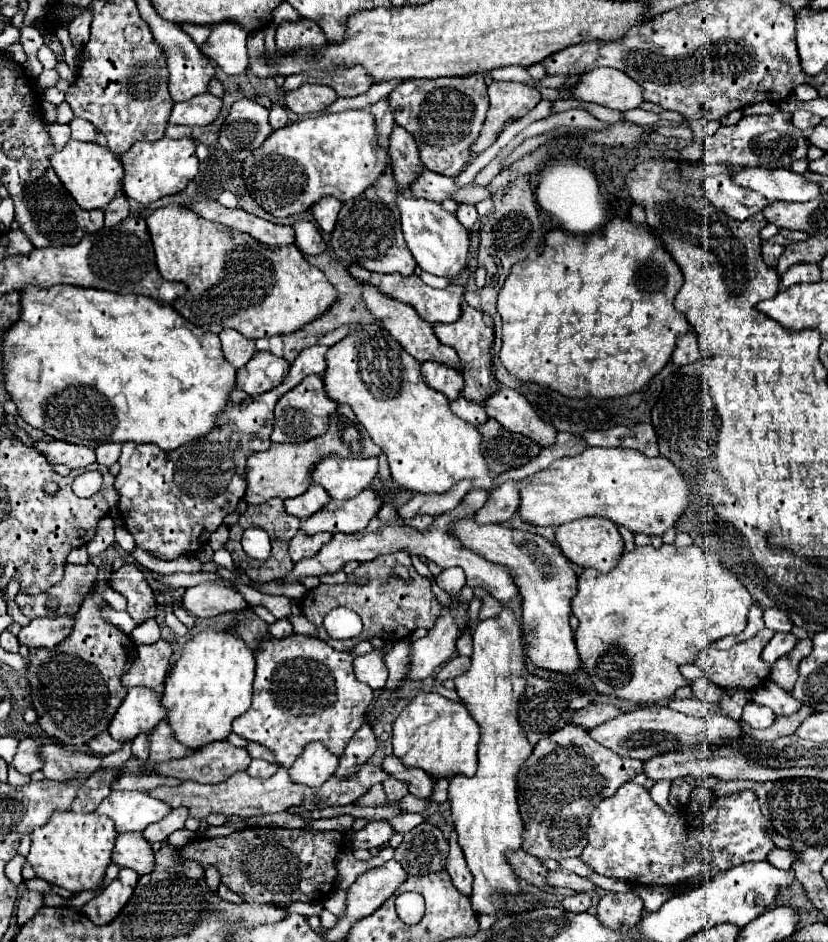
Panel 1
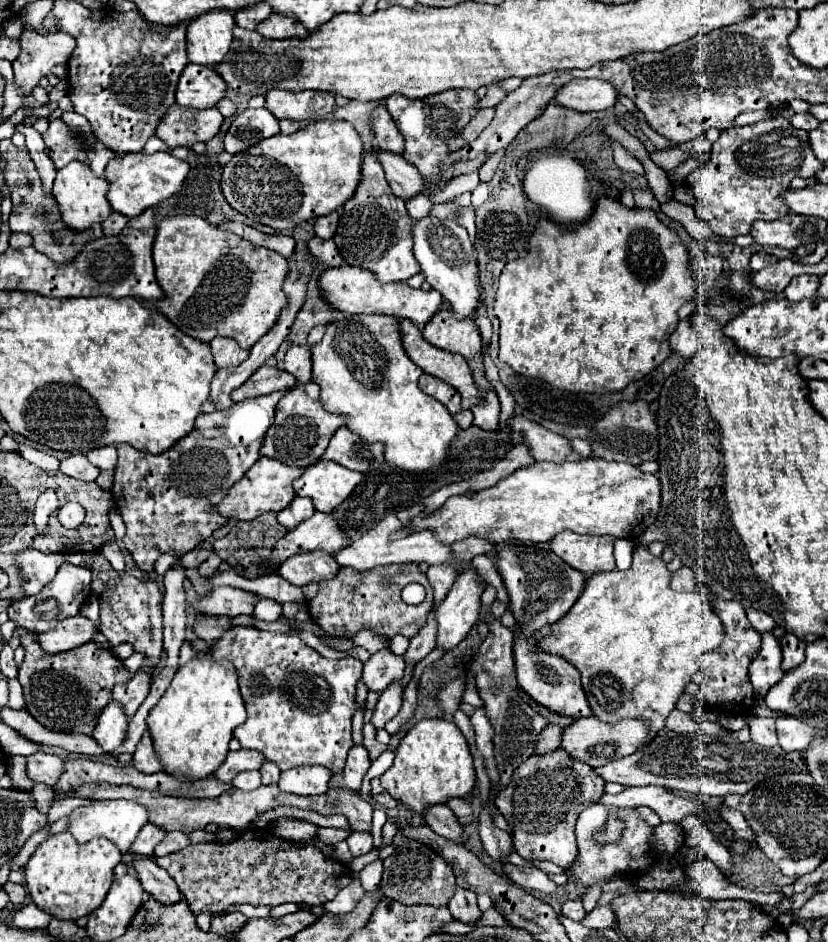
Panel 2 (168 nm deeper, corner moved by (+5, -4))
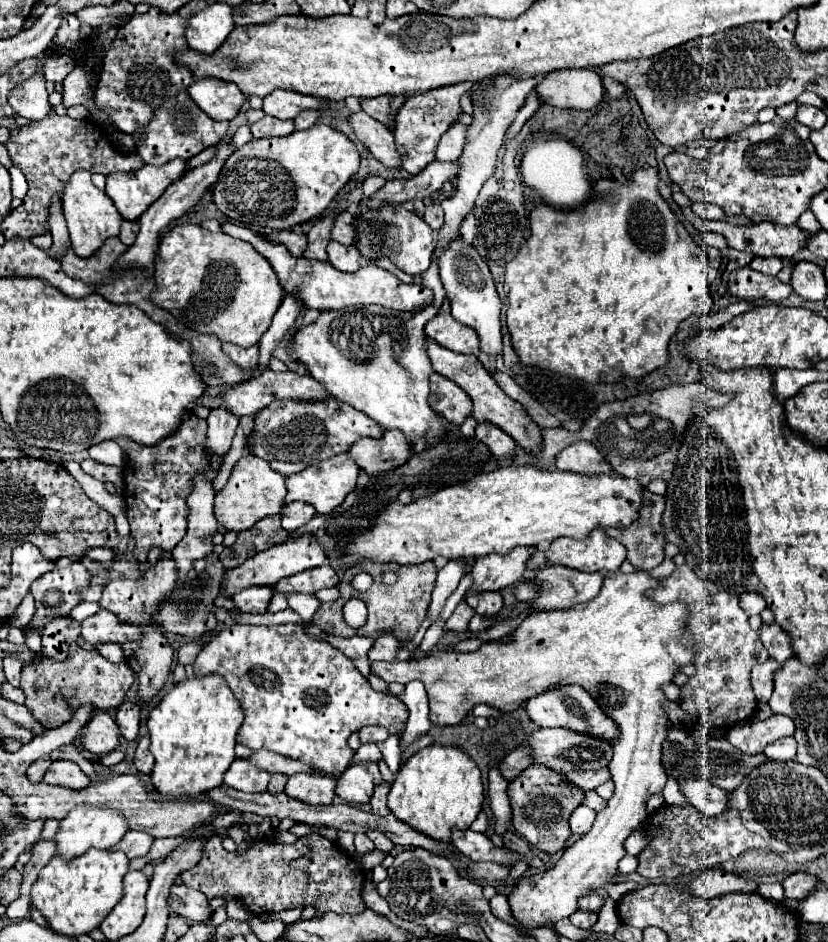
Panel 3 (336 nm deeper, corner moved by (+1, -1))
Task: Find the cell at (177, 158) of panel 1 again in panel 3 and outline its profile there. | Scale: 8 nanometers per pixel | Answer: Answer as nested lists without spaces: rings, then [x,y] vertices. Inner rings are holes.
[[[176,158],[176,160],[170,160],[162,166],[154,166],[154,164],[142,164],[142,168],[138,170],[132,170],[132,172],[114,172],[108,176],[106,180],[106,194],[112,198],[112,202],[116,204],[116,208],[120,210],[122,218],[126,220],[138,220],[142,216],[142,212],[152,204],[156,202],[162,192],[172,184],[176,182],[182,174],[186,172],[186,162]]]

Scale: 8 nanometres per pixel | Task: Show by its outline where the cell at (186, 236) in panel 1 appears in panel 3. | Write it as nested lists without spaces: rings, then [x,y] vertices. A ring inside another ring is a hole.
[[[178,224],[162,236],[154,280],[156,306],[166,308],[194,332],[214,334],[242,348],[258,344],[284,298],[274,268],[250,242],[210,232],[200,224]]]

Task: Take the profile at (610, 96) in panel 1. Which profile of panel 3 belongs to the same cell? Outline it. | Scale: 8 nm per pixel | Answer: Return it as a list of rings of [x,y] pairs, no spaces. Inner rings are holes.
[[[556,70],[538,86],[544,104],[570,110],[592,110],[604,98],[602,78],[594,70]]]

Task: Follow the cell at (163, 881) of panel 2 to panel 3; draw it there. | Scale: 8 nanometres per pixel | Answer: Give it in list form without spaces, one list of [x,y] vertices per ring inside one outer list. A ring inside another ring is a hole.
[[[174,882],[168,896],[170,896],[168,904],[170,904],[172,914],[180,914],[180,916],[188,918],[190,922],[208,920],[212,916],[212,910],[210,910],[206,898],[202,898],[202,892],[194,890],[194,888]]]

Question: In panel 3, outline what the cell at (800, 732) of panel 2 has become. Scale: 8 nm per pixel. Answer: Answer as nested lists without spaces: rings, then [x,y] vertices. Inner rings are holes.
[[[774,714],[762,722],[758,718],[748,718],[746,722],[730,726],[726,734],[726,738],[746,754],[758,754],[768,742],[784,736],[794,736],[794,722],[782,714]]]

